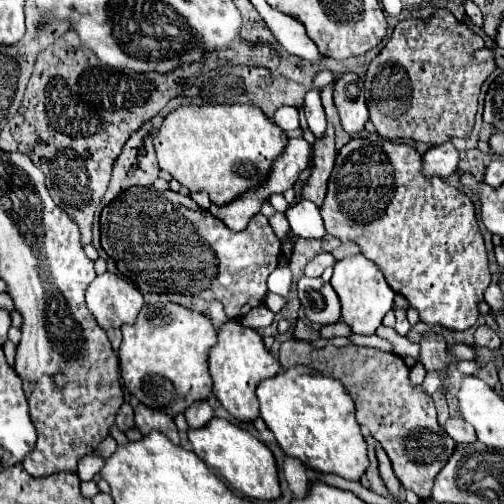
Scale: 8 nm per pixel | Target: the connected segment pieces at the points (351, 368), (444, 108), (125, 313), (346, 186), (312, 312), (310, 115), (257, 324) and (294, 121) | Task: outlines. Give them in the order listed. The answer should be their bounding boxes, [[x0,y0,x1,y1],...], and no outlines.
[[280,338,454,500],[364,8,496,146],[86,272,144,328],[320,138,490,330],[298,276,340,324],[304,90,326,138],[240,305,275,329],[272,106,298,130]]

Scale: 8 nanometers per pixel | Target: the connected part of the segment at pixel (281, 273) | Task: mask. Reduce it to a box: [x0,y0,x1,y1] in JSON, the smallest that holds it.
[268,264,292,296]

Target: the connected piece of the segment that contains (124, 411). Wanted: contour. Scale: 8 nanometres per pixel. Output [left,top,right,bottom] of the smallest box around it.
[116,402,134,432]

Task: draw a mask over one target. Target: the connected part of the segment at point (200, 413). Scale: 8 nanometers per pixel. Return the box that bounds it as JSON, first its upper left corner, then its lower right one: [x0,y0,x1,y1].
[184,400,214,428]

